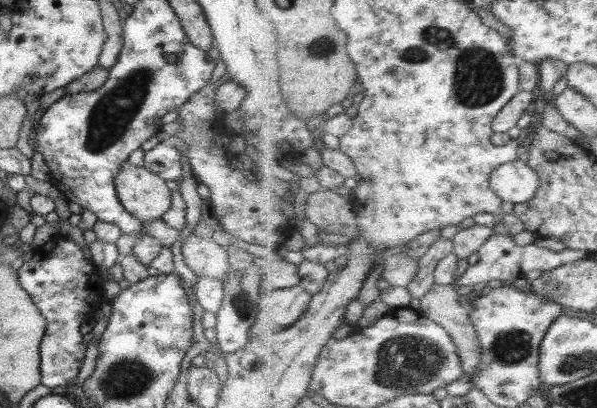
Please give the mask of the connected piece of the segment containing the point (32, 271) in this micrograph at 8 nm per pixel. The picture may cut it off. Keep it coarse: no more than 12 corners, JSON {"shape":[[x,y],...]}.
{"shape":[[60,234],[17,279],[45,320],[39,386],[76,376],[103,293],[100,271]]}

